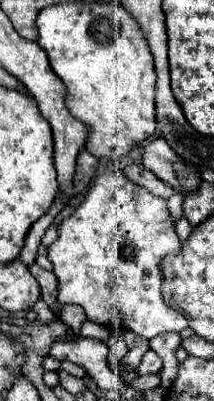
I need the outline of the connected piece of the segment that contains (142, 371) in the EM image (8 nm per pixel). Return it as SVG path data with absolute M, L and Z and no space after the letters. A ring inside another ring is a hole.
M146 351L146 355L142 357L142 361L140 361L140 365L134 369L134 373L138 375L138 377L144 377L144 375L160 375L160 371L162 371L162 359L154 353L154 351Z

